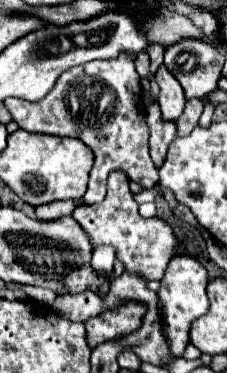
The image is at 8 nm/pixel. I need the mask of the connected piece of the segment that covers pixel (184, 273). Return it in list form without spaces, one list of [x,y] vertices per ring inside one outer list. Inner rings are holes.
[[[175,256],[169,262],[169,268],[165,276],[161,278],[161,288],[157,292],[159,300],[163,302],[163,324],[165,324],[165,340],[175,356],[183,356],[187,344],[189,344],[189,328],[191,322],[201,318],[209,312],[209,300],[207,300],[207,270],[193,258],[193,256]]]

